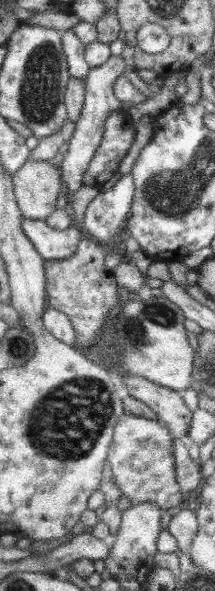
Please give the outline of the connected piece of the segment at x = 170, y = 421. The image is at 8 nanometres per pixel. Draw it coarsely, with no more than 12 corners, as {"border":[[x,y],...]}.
{"border":[[140,376],[123,377],[130,396],[188,442],[192,411],[181,392]]}

